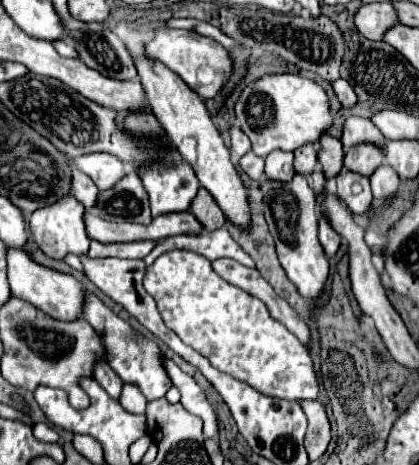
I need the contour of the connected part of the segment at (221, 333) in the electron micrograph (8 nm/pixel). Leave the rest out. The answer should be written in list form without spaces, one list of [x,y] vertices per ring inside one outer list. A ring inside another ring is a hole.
[[[187,249],[167,251],[161,257],[157,257],[151,267],[147,267],[143,285],[145,291],[155,299],[165,325],[171,331],[175,331],[185,345],[193,347],[197,353],[207,357],[215,369],[221,369],[223,373],[229,373],[231,377],[245,381],[247,385],[269,397],[289,401],[319,397],[319,383],[307,347],[289,329],[285,329],[279,321],[275,321],[269,315],[263,301],[257,301],[243,289],[237,289],[229,285],[223,277],[219,277],[213,271],[211,261],[207,257]]]

